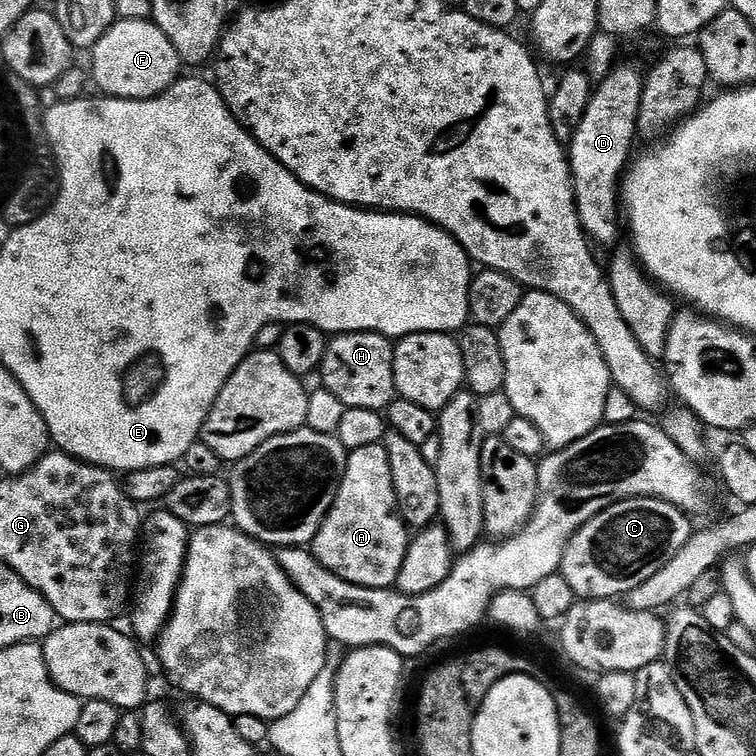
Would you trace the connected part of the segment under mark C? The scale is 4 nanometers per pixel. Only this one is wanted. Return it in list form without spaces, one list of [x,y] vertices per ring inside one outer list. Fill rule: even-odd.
[[[635,496],[629,500],[619,500],[609,508],[603,508],[590,522],[586,522],[572,536],[563,552],[559,574],[568,582],[577,599],[611,600],[633,592],[650,574],[658,574],[662,566],[691,538],[694,524],[689,517],[672,504],[655,500],[653,496]]]

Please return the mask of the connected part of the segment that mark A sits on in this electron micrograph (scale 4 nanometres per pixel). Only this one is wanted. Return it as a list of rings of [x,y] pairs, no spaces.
[[[388,430],[385,431],[382,443],[348,452],[338,494],[318,534],[312,539],[310,551],[318,558],[318,562],[322,562],[322,566],[326,566],[326,570],[338,574],[338,578],[346,582],[367,588],[392,588],[400,576],[410,543],[410,531],[404,525],[404,520],[412,530],[423,530],[433,527],[439,515],[440,495],[435,467],[422,458],[419,444],[409,442],[407,438],[402,438],[402,434]]]

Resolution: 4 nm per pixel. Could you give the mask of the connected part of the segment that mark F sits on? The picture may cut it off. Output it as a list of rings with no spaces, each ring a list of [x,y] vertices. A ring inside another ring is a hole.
[[[117,19],[112,29],[91,48],[90,56],[92,56],[90,76],[95,87],[97,84],[104,91],[101,93],[105,97],[117,96],[120,100],[152,100],[155,96],[161,96],[170,85],[176,83],[182,71],[180,56],[174,50],[170,38],[166,38],[166,34],[162,34],[160,27],[152,20]]]

